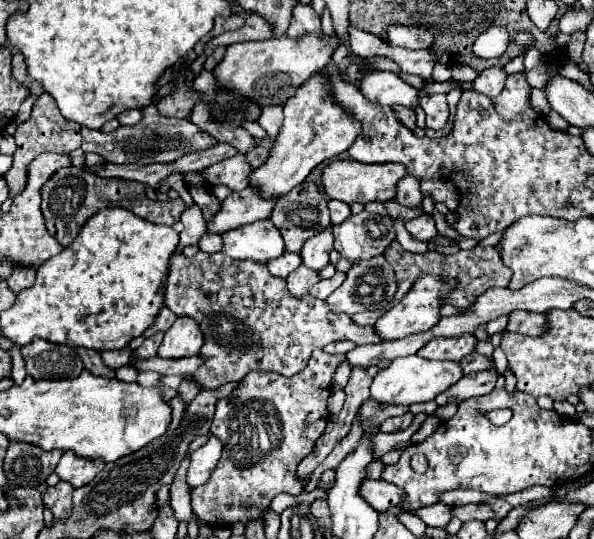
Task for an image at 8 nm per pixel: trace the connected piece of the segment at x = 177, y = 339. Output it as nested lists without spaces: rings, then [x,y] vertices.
[[[181,316],[165,332],[157,354],[161,358],[187,358],[197,356],[201,346],[203,346],[203,332],[199,330],[199,324],[189,316]]]

